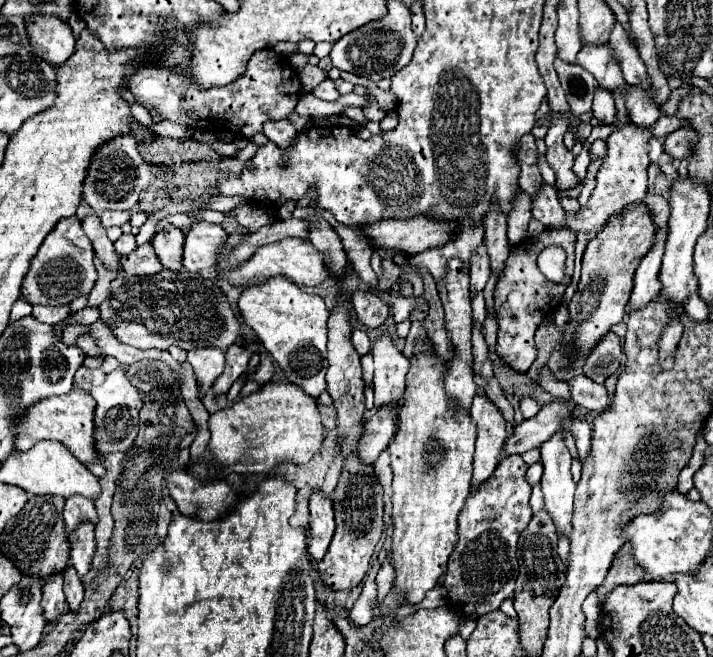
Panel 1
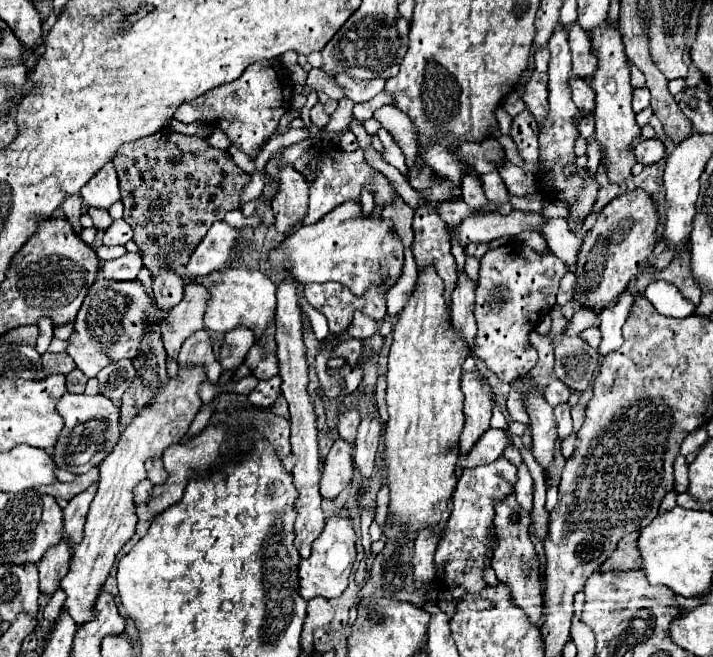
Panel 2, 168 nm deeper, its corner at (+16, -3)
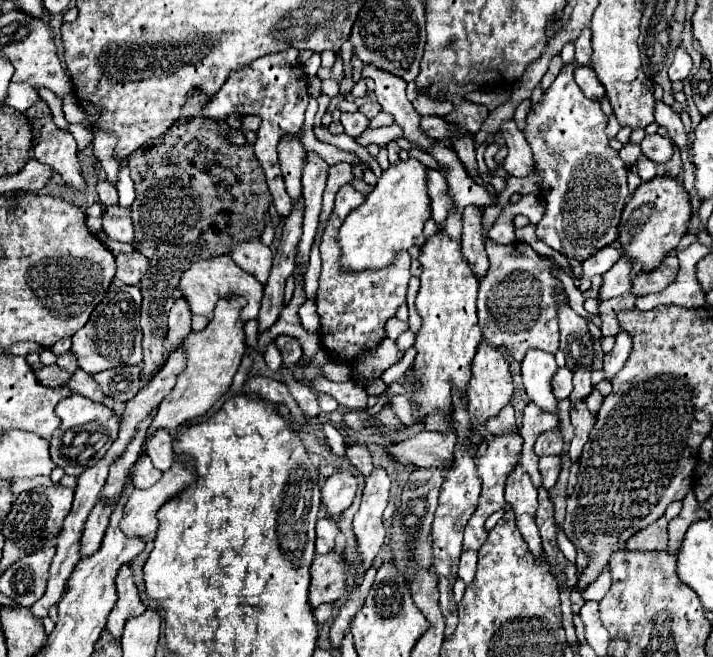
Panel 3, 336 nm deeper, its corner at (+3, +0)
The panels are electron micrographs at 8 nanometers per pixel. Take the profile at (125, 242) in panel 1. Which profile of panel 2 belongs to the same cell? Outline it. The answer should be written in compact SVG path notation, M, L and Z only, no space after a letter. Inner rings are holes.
M124 219L112 221L112 225L106 229L102 243L104 245L126 245L132 239L132 229Z

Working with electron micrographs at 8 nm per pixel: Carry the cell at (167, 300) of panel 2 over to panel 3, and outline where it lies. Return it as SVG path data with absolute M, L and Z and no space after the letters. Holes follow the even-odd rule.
M185 296L177 298L173 302L173 308L169 310L169 334L165 340L165 356L171 352L171 348L177 348L177 344L183 342L183 338L191 332L191 310Z

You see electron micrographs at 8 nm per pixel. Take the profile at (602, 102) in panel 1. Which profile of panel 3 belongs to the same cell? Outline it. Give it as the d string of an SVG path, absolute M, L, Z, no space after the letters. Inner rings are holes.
M579 66L579 68L575 70L575 82L579 84L579 88L583 90L583 94L585 94L587 98L593 98L593 100L605 98L603 84L597 80L597 74L593 72L593 68Z

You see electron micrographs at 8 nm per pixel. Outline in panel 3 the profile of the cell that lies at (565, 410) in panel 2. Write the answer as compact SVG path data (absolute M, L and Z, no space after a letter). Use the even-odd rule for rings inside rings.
M577 370L575 376L573 376L573 392L571 392L571 396L569 396L571 404L577 404L577 402L585 400L585 398L591 394L591 390L593 390L593 386L591 386L591 376L589 376L589 372Z

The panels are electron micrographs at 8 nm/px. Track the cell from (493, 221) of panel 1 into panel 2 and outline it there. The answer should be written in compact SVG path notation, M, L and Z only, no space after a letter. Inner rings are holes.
M464 175L464 181L460 183L462 189L462 199L472 207L472 209L480 209L488 203L484 189L480 185L480 179L474 175Z

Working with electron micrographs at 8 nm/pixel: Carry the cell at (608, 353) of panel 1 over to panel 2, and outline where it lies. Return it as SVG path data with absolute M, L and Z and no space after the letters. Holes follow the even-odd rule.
M556 335L552 345L556 353L554 375L570 389L586 391L600 365L600 355L596 349L584 343L578 335Z

